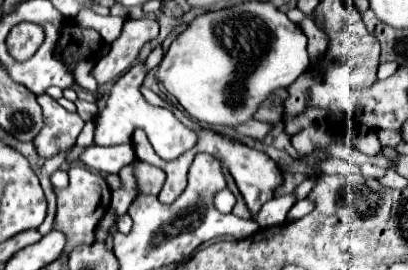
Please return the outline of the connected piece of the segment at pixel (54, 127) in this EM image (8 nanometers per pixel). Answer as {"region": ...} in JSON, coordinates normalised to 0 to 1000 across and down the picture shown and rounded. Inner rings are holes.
{"region":[[[110,344],[91,359],[91,381],[100,389],[105,433],[110,433],[110,470],[81,522],[96,574],[125,581],[145,559],[179,544],[189,500],[199,493],[199,478],[208,463],[203,441],[189,419],[159,411],[135,367],[125,367]]]}

